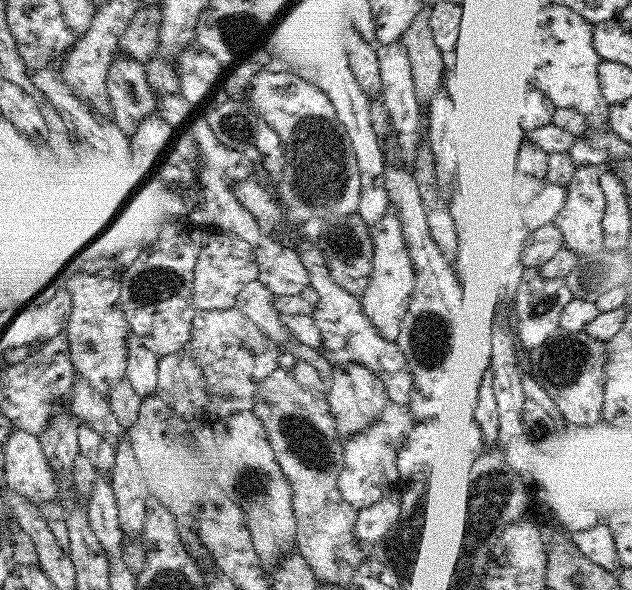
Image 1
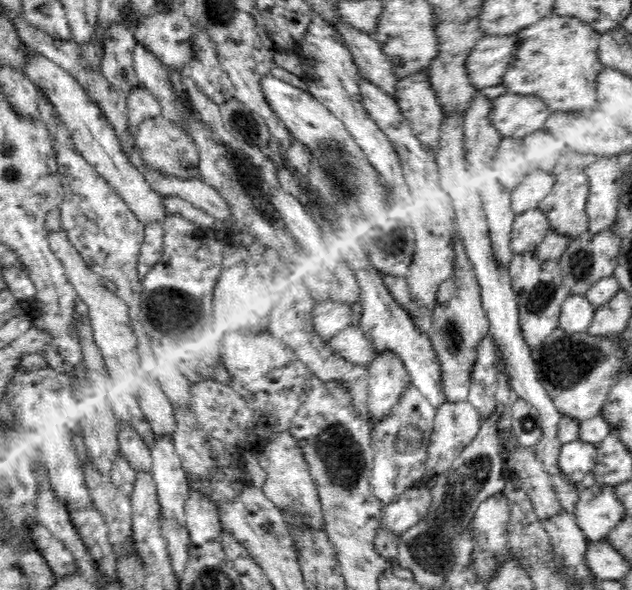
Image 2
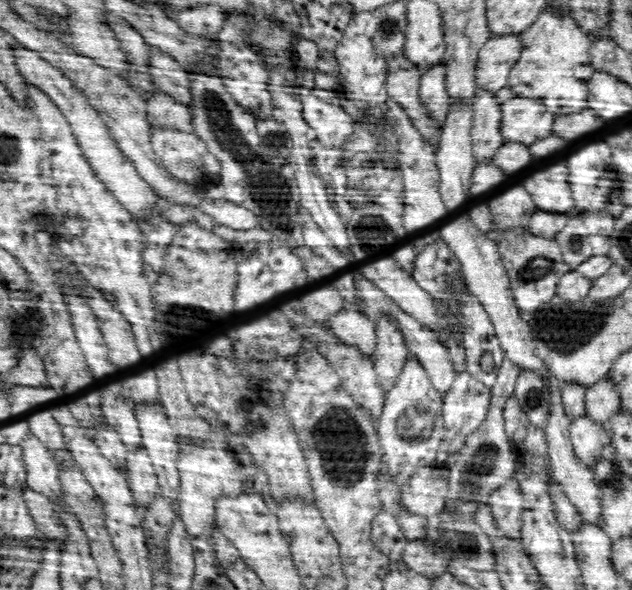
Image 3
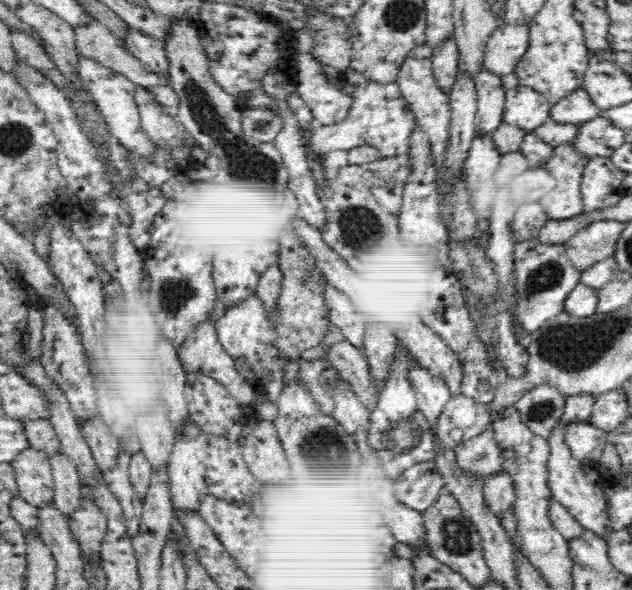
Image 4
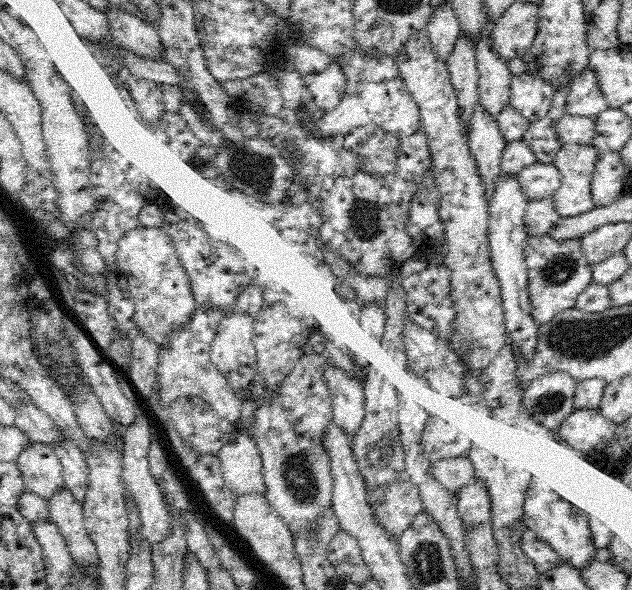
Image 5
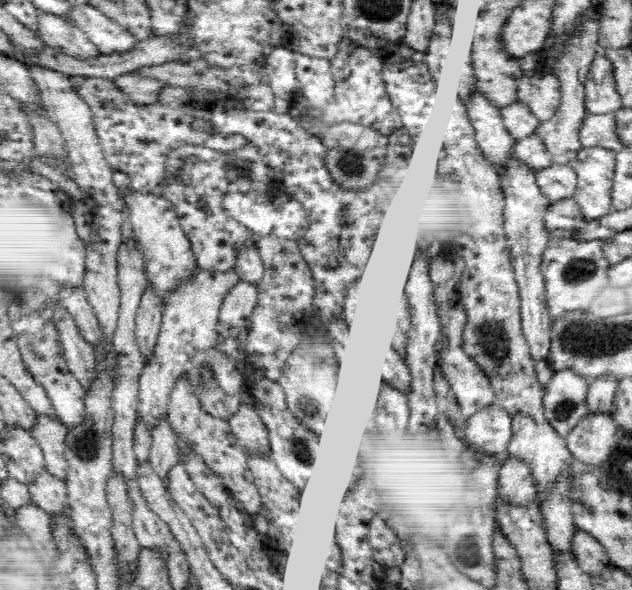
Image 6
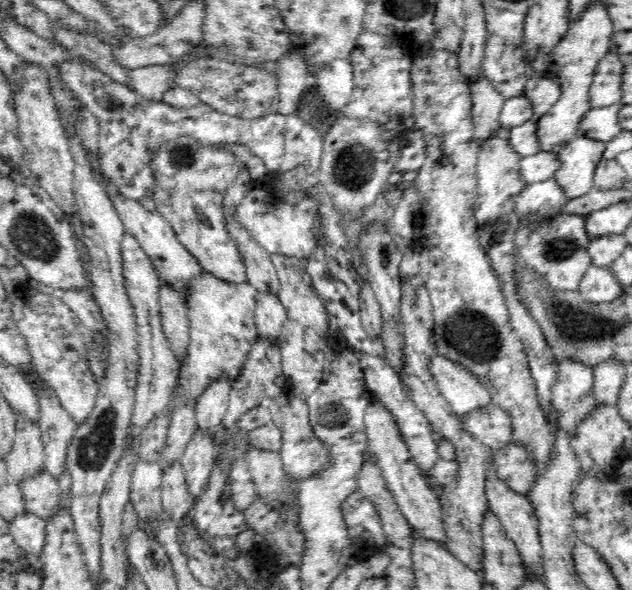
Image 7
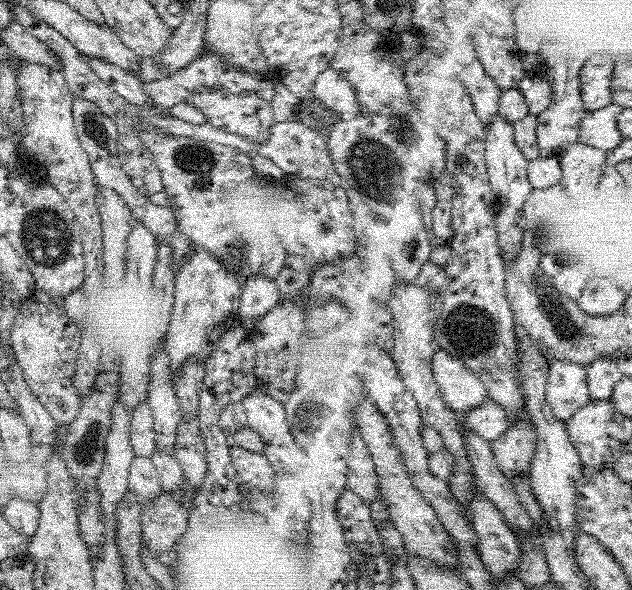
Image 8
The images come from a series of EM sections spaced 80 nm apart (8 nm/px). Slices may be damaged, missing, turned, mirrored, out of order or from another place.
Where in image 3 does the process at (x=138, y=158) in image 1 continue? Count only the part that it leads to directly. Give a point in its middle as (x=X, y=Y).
(x=164, y=110)

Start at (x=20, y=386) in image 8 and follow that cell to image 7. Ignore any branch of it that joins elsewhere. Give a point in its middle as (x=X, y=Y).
(x=57, y=428)

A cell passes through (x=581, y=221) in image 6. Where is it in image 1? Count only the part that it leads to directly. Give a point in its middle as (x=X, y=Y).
(x=541, y=246)

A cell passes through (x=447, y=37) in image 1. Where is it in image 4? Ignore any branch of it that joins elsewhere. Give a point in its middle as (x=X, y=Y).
(x=506, y=46)

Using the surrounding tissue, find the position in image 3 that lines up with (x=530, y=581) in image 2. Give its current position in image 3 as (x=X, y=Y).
(x=548, y=584)

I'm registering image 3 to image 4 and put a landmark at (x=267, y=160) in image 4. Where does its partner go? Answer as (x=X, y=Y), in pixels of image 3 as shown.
(x=282, y=177)

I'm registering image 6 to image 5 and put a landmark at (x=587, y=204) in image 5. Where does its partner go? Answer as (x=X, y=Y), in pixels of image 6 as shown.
(x=605, y=211)

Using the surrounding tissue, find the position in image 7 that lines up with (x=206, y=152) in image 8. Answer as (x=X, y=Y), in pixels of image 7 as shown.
(x=197, y=148)

